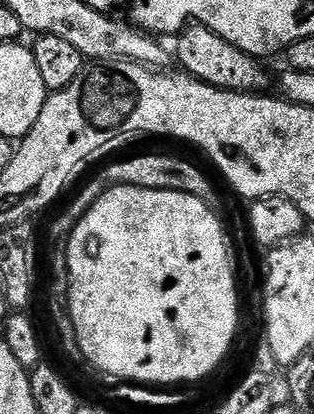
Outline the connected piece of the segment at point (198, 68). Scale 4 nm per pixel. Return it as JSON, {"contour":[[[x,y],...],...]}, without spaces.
{"contour":[[[197,24],[187,25],[186,29],[177,35],[178,54],[176,50],[176,62],[181,69],[191,78],[198,78],[207,82],[209,86],[219,86],[221,90],[241,90],[243,92],[262,92],[267,89],[270,78],[259,59],[251,54],[246,54],[240,48],[228,44],[216,32],[212,32],[207,26]]]}

